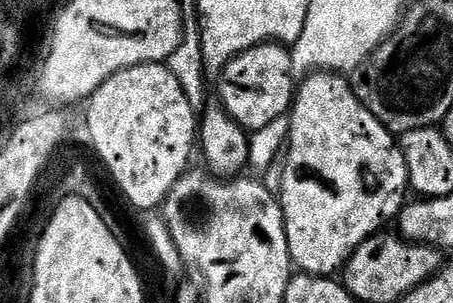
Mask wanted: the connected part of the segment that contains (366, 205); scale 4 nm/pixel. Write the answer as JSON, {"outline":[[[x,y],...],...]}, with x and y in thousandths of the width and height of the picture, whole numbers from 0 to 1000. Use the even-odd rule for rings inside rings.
{"outline":[[[698,238],[680,244],[658,274],[651,304],[651,333],[642,340],[638,366],[638,426],[634,436],[634,479],[629,485],[629,525],[634,538],[625,548],[625,578],[616,587],[616,627],[611,624],[611,650],[616,677],[625,686],[625,723],[629,726],[629,779],[638,792],[638,832],[642,835],[645,868],[667,901],[693,904],[698,911],[731,911],[755,894],[766,875],[766,855],[790,812],[848,756],[845,746],[854,729],[879,723],[883,693],[894,677],[894,657],[903,640],[898,607],[898,558],[894,554],[894,528],[890,525],[890,498],[876,479],[874,446],[848,422],[839,403],[828,393],[823,370],[815,370],[815,356],[806,356],[806,343],[797,343],[797,330],[788,330],[784,297],[775,287],[773,267],[759,248],[746,238]]]}

